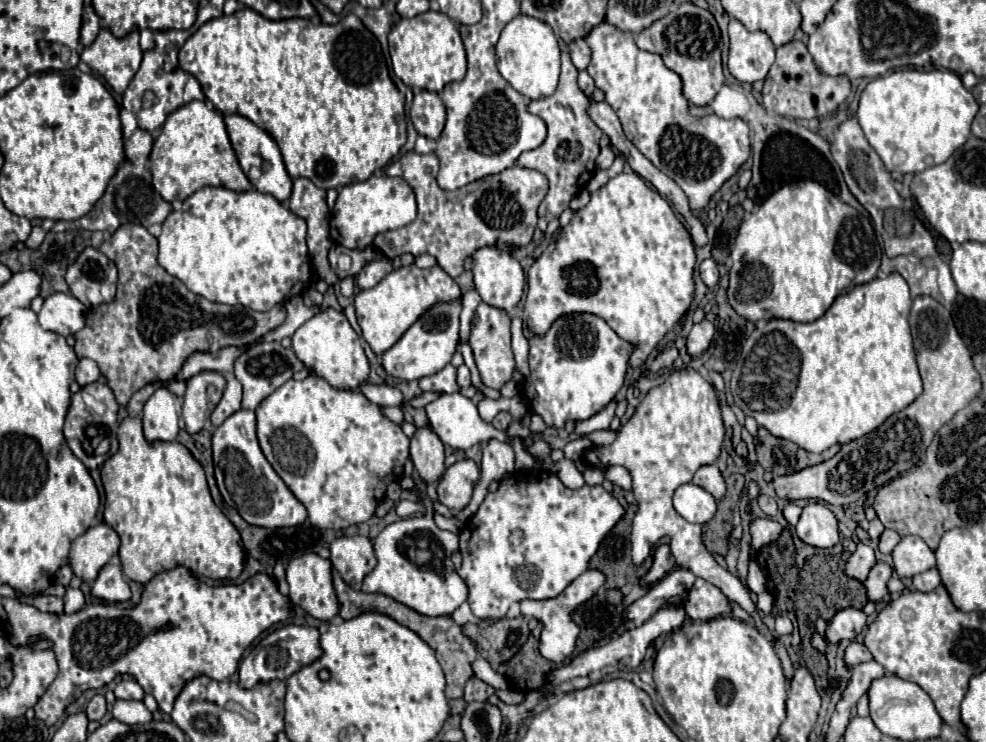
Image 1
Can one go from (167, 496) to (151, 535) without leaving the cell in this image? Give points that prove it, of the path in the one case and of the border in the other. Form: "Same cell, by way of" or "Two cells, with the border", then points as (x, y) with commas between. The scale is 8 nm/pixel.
Same cell, by way of (150, 533)

